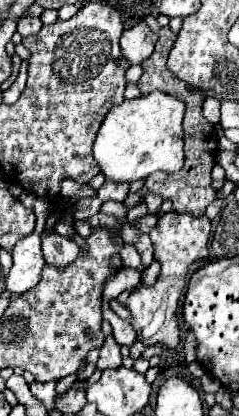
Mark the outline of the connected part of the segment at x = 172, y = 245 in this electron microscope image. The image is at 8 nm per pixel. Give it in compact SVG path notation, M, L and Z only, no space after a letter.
M167 212L159 218L157 226L149 232L155 248L155 260L161 264L161 272L155 284L140 285L131 292L129 300L125 302L125 308L131 312L129 324L137 332L137 340L141 340L147 346L161 344L167 350L177 350L179 346L179 322L177 322L177 308L179 298L185 288L185 280L189 274L189 266L195 262L201 262L209 254L209 218L193 218L191 214L177 214Z

